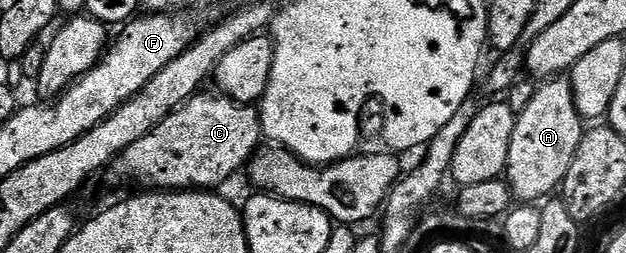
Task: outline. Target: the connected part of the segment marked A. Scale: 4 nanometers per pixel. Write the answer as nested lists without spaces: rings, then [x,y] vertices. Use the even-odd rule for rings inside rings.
[[[547,79],[536,88],[529,107],[515,118],[515,130],[507,160],[505,180],[514,196],[523,203],[539,203],[562,186],[573,166],[574,156],[585,134],[584,118],[579,116],[570,80]]]

